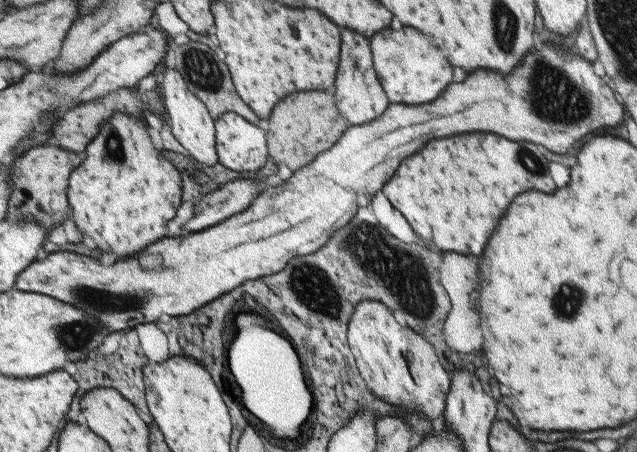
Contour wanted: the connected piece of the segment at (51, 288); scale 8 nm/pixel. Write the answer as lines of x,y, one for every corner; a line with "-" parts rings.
545,42
527,53
527,59
523,59
523,63
519,65
519,71
507,75
497,75
493,71
475,71
475,75
469,73
465,81
451,83
451,87
447,87
447,95
443,95
443,99
437,99
435,103
389,103
386,111
374,121
361,125
349,124
342,137
330,149
322,151
307,166
294,171
281,186
266,186
247,209
225,218
221,223
207,226
201,231
189,232
185,236
175,236
175,239
155,241
149,248
145,247
143,251
139,251
137,257
125,257
125,261
118,259
110,267
105,267
101,261
87,255
53,251
45,259
35,260
27,267
27,270
19,275
16,288
50,295
77,309
83,309
89,315
94,315
112,332
120,328
133,329
139,324
154,323
161,313
170,316
191,314
201,305
217,299
219,295
239,287
245,281
282,271
295,255
309,255
323,248
327,240
337,232
336,229
345,226
355,217
355,197
361,194
369,198
377,191
381,192
381,185
389,181
399,161
419,151
421,145
429,139
465,131
489,131
503,135
505,139
537,143
561,155
587,133
599,127
611,127
621,123
621,105
615,101
611,89
591,71
591,64
581,56
569,53
569,49
565,51

